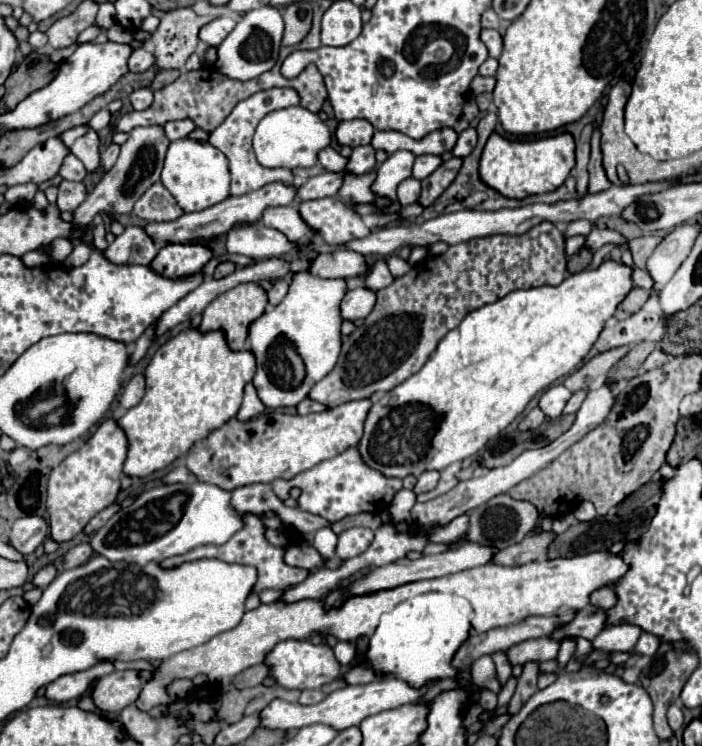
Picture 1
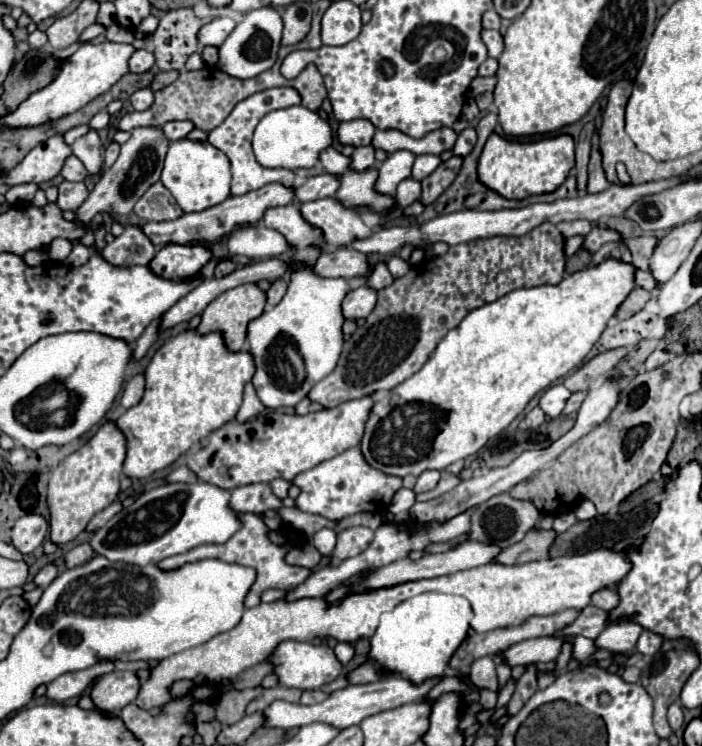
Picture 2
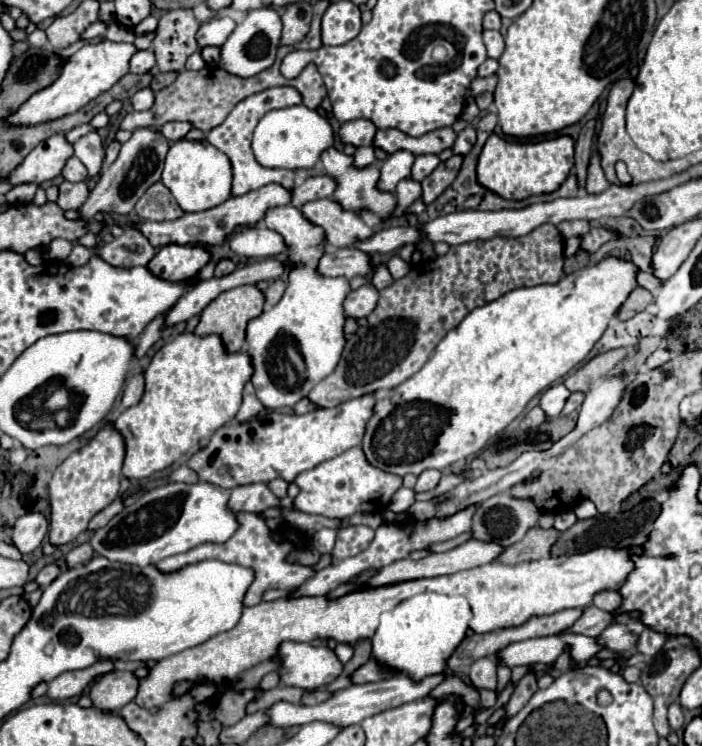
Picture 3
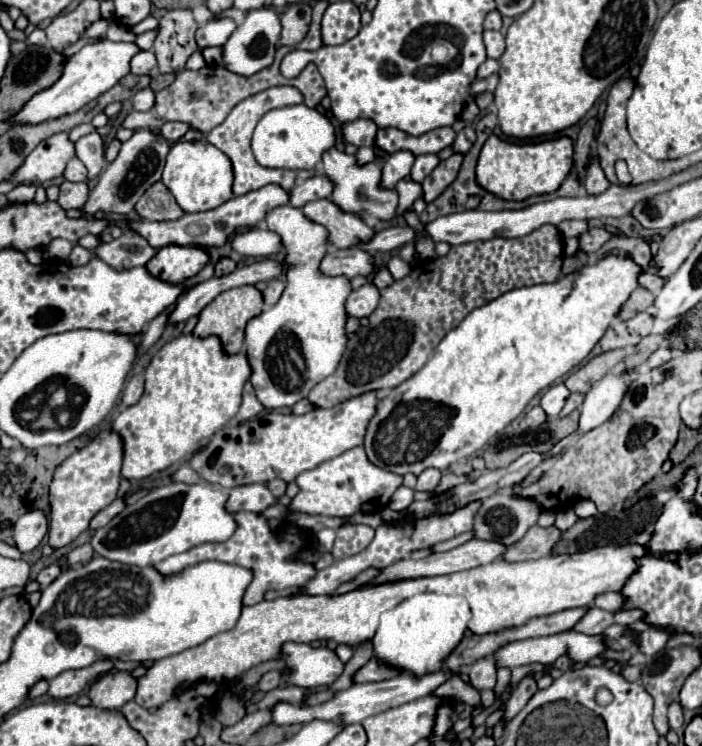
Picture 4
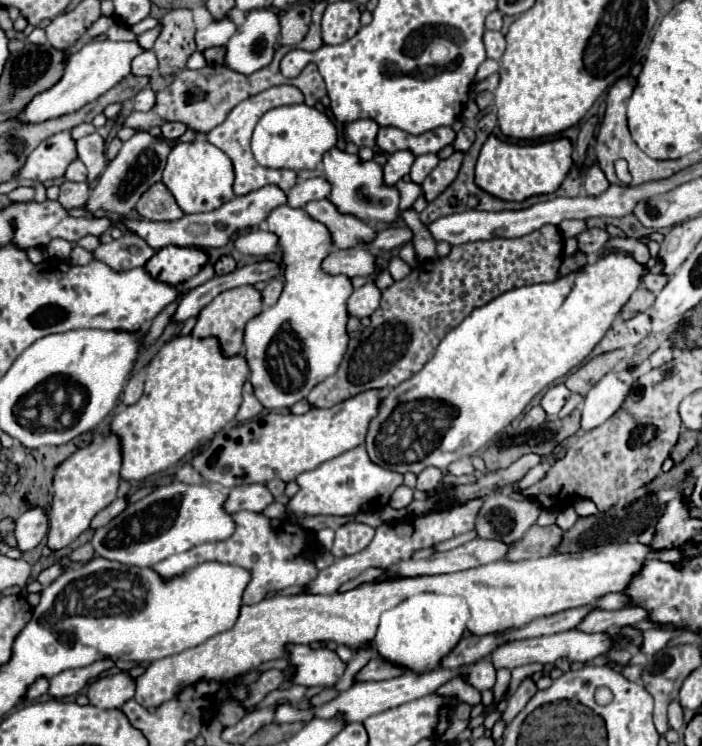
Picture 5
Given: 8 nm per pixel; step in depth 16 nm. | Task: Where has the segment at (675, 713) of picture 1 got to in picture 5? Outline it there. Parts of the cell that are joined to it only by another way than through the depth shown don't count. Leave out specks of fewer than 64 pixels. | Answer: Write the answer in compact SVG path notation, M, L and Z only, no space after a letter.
M672 702L668 706L668 722L670 722L672 730L680 730L680 726L684 724L684 720L682 720L682 706L678 702Z

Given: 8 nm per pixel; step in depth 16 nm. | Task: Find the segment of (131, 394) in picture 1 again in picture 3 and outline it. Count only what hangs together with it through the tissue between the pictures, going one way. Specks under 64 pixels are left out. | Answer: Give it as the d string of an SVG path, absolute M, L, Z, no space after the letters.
M136 374L136 376L132 376L132 378L128 380L120 402L122 402L124 408L130 408L130 406L134 406L134 404L140 402L142 394L144 394L144 376L142 376L142 374Z

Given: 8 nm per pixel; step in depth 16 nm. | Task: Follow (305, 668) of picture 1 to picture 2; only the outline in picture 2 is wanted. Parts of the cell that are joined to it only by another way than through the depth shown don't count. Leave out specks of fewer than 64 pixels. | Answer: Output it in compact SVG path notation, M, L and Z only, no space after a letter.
M286 640L280 642L274 652L268 656L268 660L274 670L272 674L278 678L280 686L286 688L300 688L300 690L312 690L312 688L320 688L332 680L336 680L342 672L342 664L336 660L334 652L330 646L326 644L310 644L310 642L298 642L298 640Z

